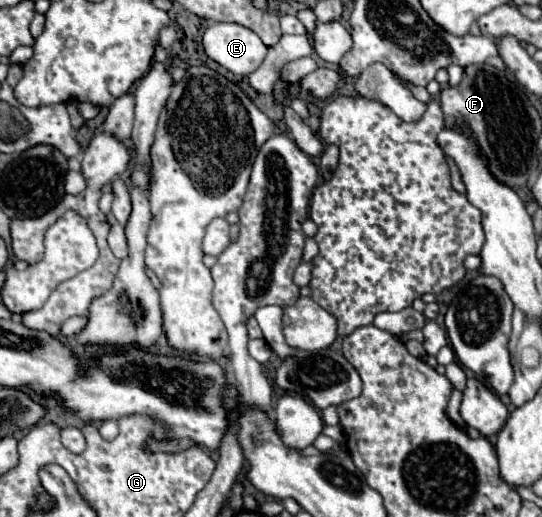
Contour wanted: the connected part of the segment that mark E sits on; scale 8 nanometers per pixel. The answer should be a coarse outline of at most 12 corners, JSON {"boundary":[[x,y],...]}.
{"boundary":[[212,22],[202,46],[208,58],[248,76],[268,48],[248,28]]}

